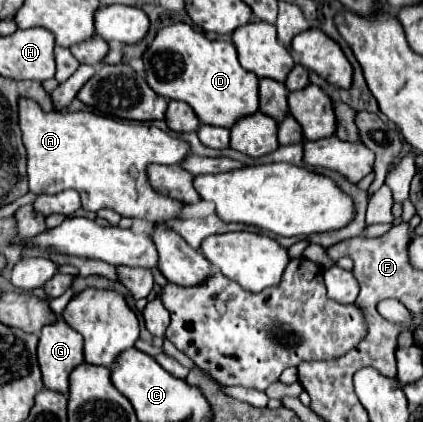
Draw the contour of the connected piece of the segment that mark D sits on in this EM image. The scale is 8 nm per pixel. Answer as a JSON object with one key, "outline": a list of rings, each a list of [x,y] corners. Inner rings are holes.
{"outline":[[[178,22],[158,30],[152,44],[142,54],[142,62],[146,66],[148,86],[152,86],[152,90],[164,98],[190,104],[202,124],[230,128],[238,118],[258,112],[258,78],[240,66],[236,48],[230,40],[208,40],[206,34],[196,32],[184,22]]]}

